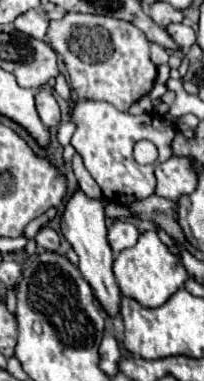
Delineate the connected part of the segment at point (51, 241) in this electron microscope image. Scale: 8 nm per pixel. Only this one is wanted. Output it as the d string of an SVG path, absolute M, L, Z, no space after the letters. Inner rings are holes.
M45 226L45 228L39 230L35 242L43 250L51 250L51 252L57 252L59 250L59 234L53 228L49 228L49 226Z

